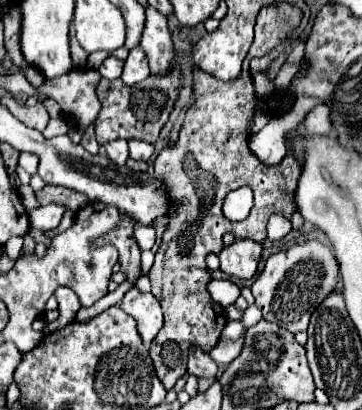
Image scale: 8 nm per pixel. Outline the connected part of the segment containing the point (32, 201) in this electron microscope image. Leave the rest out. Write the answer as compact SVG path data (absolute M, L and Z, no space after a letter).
M31 185L21 187L21 189L19 189L19 195L21 195L21 201L23 201L23 205L25 205L25 209L27 209L27 211L41 207L41 205L39 205L39 201L37 201L37 197L35 197L35 191L31 189Z

